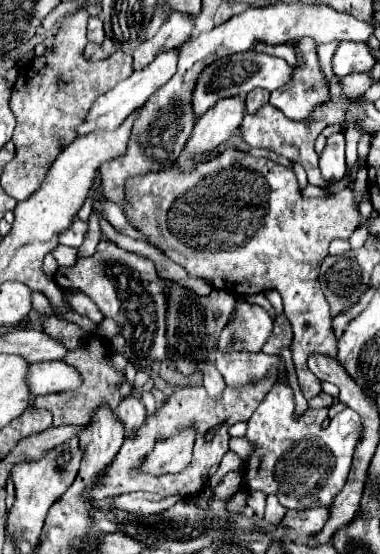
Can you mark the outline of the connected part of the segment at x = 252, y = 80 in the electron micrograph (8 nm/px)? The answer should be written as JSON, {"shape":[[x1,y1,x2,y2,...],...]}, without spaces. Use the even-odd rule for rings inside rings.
{"shape":[[241,52,241,54,231,54,221,60,215,60,199,74,199,78,195,82,193,100,191,100,195,118,203,116,203,112,207,112,211,106,215,106,215,102,221,98,245,96,247,92,251,92,255,88,267,88,271,92,271,90,287,84,291,80,291,76,293,76,293,68,283,58,275,58,275,56,267,56,267,54]]}

